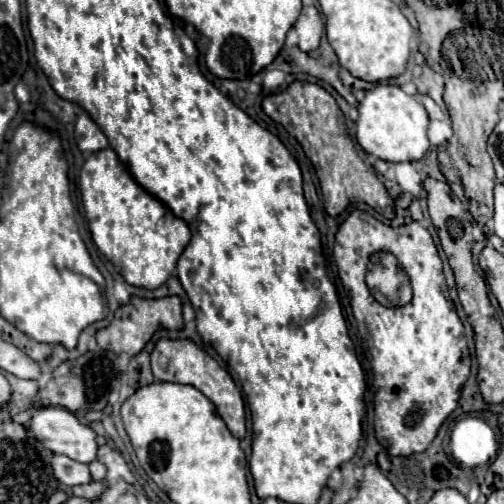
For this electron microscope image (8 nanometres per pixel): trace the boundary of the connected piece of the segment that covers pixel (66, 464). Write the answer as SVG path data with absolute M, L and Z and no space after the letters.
M54 455L52 457L52 469L54 477L64 485L64 487L74 487L74 485L84 485L92 483L92 475L88 471L86 463L72 461L66 455Z

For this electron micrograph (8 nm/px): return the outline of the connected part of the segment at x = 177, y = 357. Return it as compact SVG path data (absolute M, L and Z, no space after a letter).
M160 339L150 355L152 363L152 373L158 381L172 381L172 383L186 383L194 385L198 391L202 391L218 409L220 417L226 421L228 429L242 439L246 433L244 425L244 401L242 401L242 391L236 387L234 379L230 373L220 367L220 363L210 357L202 347L198 347L190 339Z

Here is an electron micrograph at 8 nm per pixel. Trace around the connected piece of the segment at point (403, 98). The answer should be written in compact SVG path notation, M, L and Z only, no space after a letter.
M376 85L358 105L358 121L356 121L356 141L358 145L378 159L384 161L414 161L422 159L422 155L430 149L430 141L426 135L428 129L428 113L420 101L406 95L396 85Z

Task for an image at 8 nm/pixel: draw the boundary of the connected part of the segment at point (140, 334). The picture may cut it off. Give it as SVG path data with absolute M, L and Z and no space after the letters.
M176 295L170 297L162 297L162 299L140 299L140 297L130 297L130 301L122 307L118 307L112 323L104 329L100 329L96 333L96 341L102 349L112 349L116 355L120 353L128 353L130 357L140 353L142 347L152 339L152 335L156 333L156 329L164 323L164 327L168 329L180 329L184 325L182 315L182 301Z

